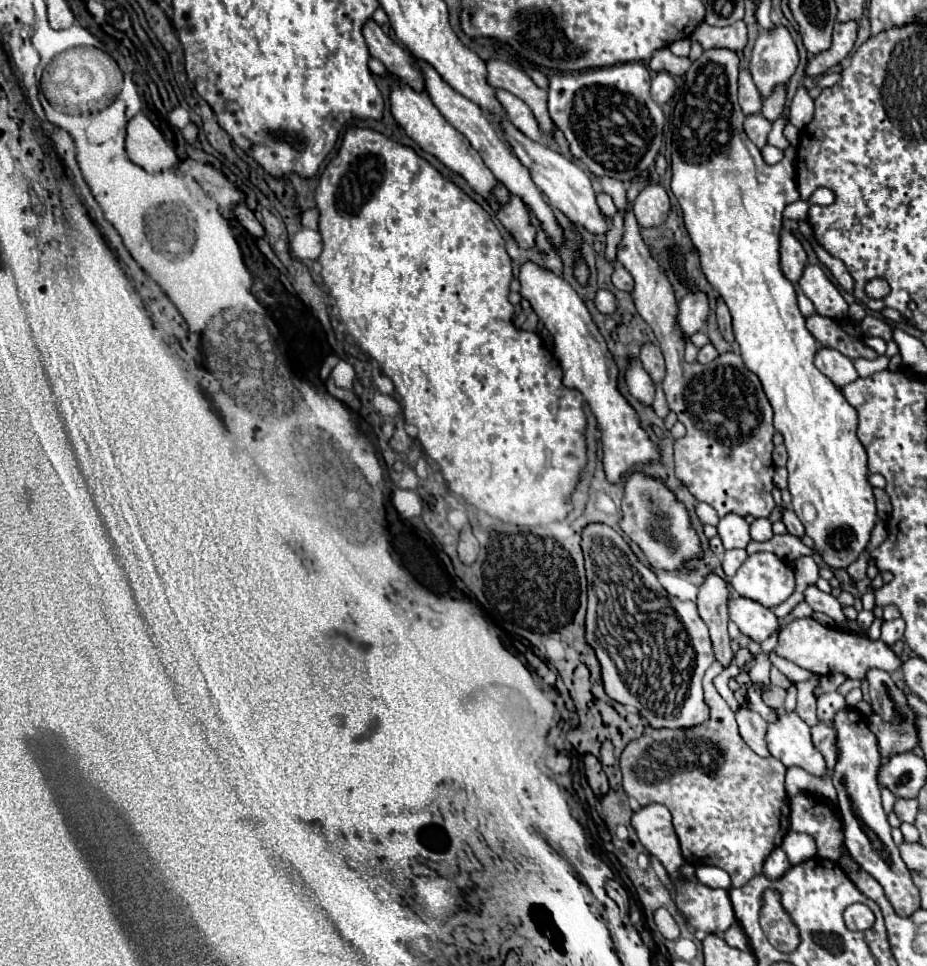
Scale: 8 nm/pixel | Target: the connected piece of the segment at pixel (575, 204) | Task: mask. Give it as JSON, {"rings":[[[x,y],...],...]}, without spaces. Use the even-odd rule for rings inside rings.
{"rings":[[[507,120],[503,122],[501,136],[503,136],[503,140],[507,140],[513,146],[513,152],[529,168],[533,182],[537,184],[537,188],[541,192],[547,194],[547,198],[553,206],[557,206],[577,226],[583,226],[593,234],[607,234],[609,218],[599,210],[597,196],[595,196],[595,190],[593,190],[593,180],[591,180],[591,174],[585,172],[585,168],[575,164],[571,158],[561,156],[561,152],[557,152],[555,148],[529,140],[527,136],[523,136],[523,132],[519,132]]]}

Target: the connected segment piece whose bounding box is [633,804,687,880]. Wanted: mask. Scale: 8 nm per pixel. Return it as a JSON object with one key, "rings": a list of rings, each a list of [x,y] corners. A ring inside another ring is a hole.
{"rings":[[[651,804],[633,814],[633,828],[641,840],[641,844],[649,850],[649,854],[657,856],[671,878],[681,878],[681,868],[687,860],[681,854],[681,844],[675,834],[671,814],[663,804]]]}

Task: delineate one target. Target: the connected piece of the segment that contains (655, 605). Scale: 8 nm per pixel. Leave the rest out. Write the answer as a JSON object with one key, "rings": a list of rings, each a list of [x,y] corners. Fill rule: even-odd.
{"rings":[[[595,522],[587,524],[581,534],[581,548],[585,554],[585,568],[589,580],[589,608],[585,634],[589,646],[595,650],[601,664],[601,680],[609,698],[621,704],[631,704],[647,718],[651,728],[693,728],[709,720],[709,706],[703,698],[703,674],[715,660],[709,628],[697,612],[695,602],[685,602],[667,594],[659,584],[651,566],[643,564],[631,546],[611,526]],[[631,594],[635,608],[629,612],[621,608],[617,596]]]}

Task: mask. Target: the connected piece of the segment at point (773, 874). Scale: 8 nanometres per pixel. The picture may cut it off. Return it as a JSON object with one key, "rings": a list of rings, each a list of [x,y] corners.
{"rings":[[[775,848],[775,852],[771,852],[771,856],[767,858],[767,864],[763,866],[763,874],[775,880],[775,878],[783,876],[789,868],[791,868],[791,864],[789,864],[787,856],[783,854],[783,850]]]}

